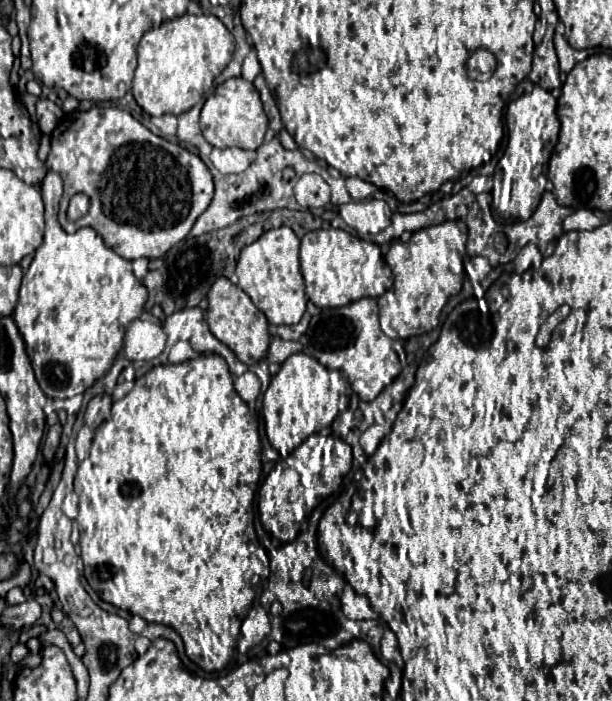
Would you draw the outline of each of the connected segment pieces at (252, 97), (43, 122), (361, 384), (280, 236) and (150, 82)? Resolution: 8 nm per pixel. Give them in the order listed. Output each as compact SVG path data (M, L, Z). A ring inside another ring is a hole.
M229 78L215 88L205 100L201 110L201 132L205 140L215 148L239 146L243 150L257 150L263 144L267 132L267 116L263 112L259 92L245 78Z
M41 98L37 102L37 124L43 134L49 136L53 132L53 128L57 126L57 122L61 120L61 116L63 116L63 110L55 102L51 102L47 98Z
M361 298L341 308L321 310L321 318L313 326L311 334L311 354L325 367L343 372L361 400L373 400L379 396L379 392L390 385L401 371L391 338L387 338L379 328L377 312L377 300L373 298Z
M287 226L267 230L259 240L245 246L237 260L237 286L265 314L269 324L297 324L305 312L307 296L299 270L299 238Z
M183 14L145 32L137 46L137 68L133 78L133 96L137 104L151 116L179 116L191 110L231 62L233 48L235 40L231 32L211 14Z

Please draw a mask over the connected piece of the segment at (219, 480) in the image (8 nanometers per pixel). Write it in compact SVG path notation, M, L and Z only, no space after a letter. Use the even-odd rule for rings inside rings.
M209 354L181 364L161 364L151 368L145 376L135 380L133 390L123 400L117 400L113 404L111 420L95 430L91 454L87 460L79 464L79 470L75 474L74 491L79 495L79 516L75 520L81 532L79 546L81 560L85 564L83 576L87 578L89 586L101 596L101 600L131 614L137 614L147 622L157 622L175 628L185 642L187 656L205 672L217 672L225 668L237 648L239 626L256 596L251 579L254 575L262 576L270 567L269 552L260 543L256 549L252 542L243 540L243 532L254 525L255 490L259 486L259 478L261 478L261 442L257 432L257 420L251 416L247 404L239 398L239 394L235 394L233 376L227 368L227 362L223 362L223 356Z

